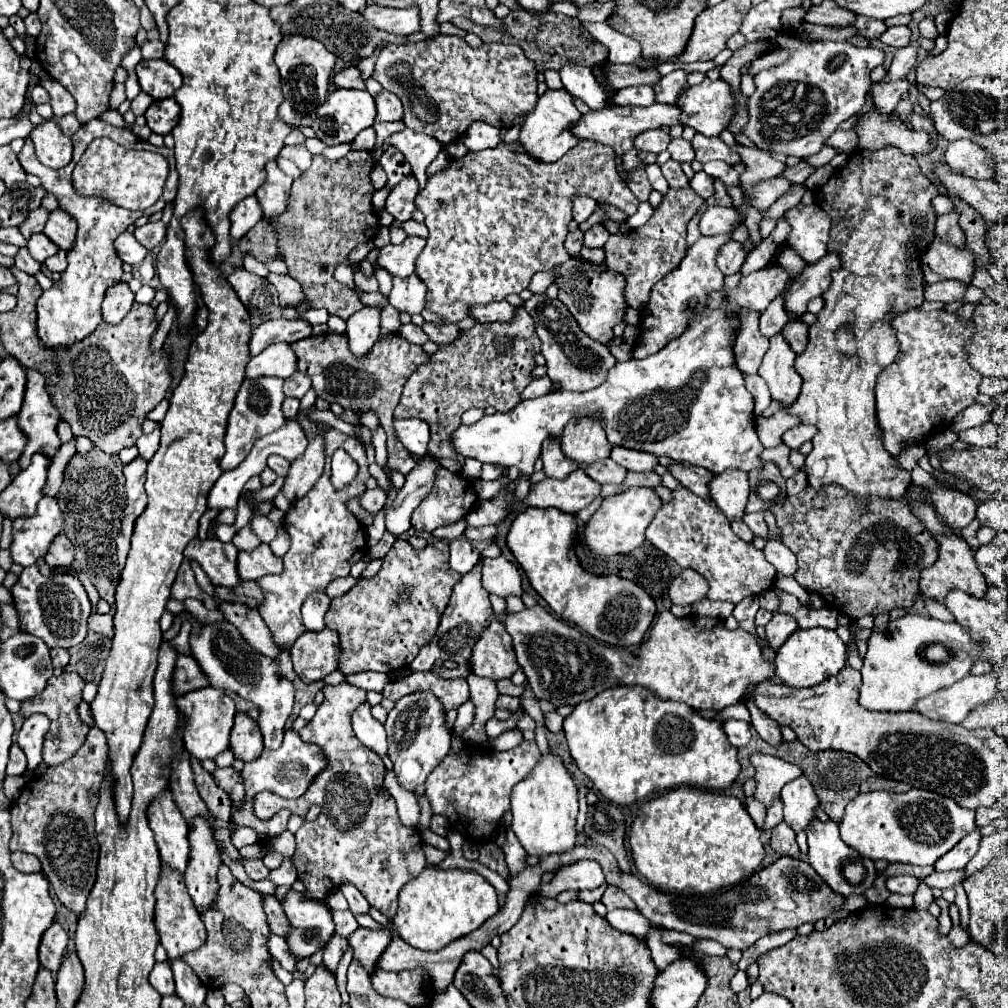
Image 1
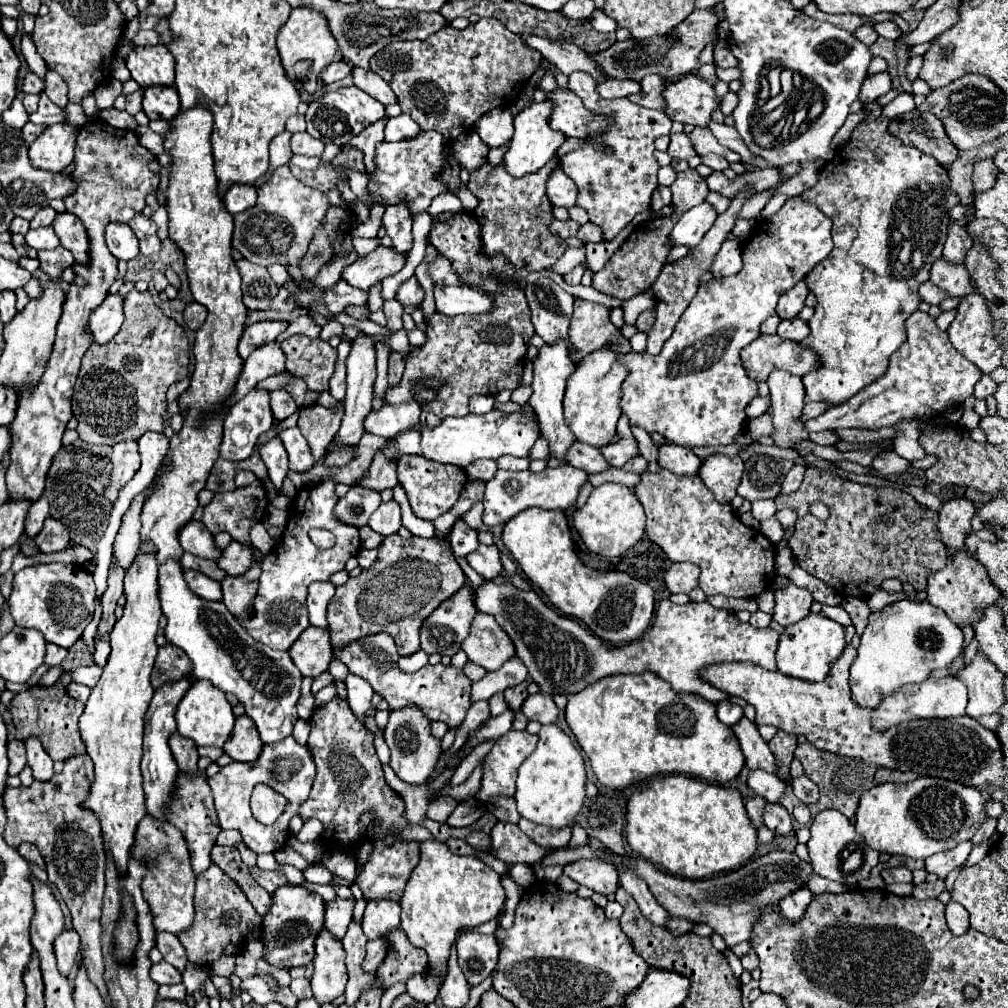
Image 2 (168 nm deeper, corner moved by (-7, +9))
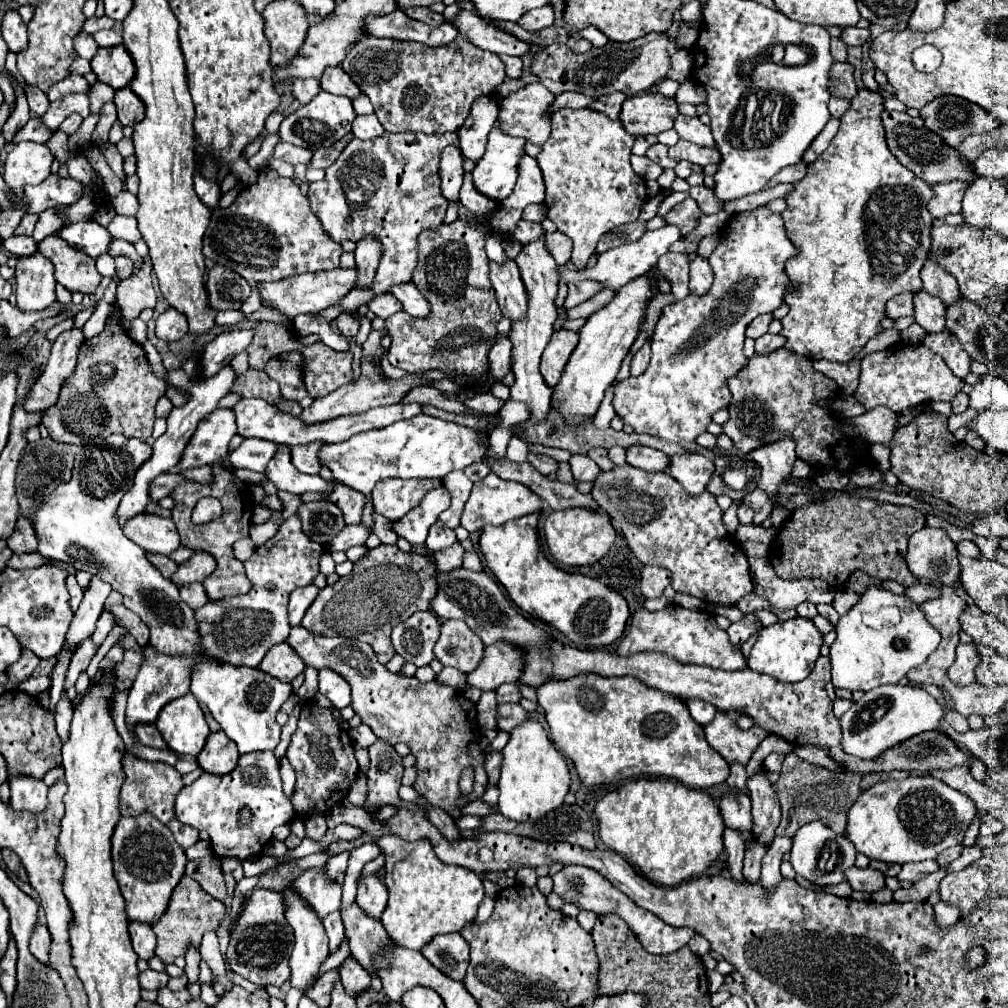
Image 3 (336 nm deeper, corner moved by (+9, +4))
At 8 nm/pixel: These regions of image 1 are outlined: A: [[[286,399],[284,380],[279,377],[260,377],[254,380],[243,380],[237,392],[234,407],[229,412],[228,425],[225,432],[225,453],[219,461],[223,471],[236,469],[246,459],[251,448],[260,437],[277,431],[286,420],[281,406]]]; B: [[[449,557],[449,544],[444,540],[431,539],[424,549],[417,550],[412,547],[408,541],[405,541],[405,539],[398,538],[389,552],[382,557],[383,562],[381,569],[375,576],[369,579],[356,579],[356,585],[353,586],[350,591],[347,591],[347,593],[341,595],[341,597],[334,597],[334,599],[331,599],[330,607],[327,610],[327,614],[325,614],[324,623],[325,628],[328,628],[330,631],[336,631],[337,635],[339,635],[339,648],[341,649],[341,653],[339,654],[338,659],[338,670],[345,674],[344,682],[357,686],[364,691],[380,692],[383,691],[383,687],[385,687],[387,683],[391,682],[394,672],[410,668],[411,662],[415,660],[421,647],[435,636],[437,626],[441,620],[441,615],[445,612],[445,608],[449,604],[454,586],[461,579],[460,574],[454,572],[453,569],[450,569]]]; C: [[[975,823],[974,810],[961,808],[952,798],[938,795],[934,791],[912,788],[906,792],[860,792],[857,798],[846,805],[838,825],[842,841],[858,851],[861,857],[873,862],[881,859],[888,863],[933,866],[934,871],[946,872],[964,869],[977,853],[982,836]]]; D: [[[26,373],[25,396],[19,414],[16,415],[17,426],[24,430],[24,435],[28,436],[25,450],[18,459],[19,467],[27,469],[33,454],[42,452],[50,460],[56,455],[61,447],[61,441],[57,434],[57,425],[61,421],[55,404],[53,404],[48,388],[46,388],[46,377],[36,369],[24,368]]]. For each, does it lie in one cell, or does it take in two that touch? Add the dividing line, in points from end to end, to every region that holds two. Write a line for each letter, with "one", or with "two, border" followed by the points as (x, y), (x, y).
A: one
B: two, border (345, 674), (377, 670), (392, 675)
C: two, border (977, 828), (965, 834), (931, 865)
D: one

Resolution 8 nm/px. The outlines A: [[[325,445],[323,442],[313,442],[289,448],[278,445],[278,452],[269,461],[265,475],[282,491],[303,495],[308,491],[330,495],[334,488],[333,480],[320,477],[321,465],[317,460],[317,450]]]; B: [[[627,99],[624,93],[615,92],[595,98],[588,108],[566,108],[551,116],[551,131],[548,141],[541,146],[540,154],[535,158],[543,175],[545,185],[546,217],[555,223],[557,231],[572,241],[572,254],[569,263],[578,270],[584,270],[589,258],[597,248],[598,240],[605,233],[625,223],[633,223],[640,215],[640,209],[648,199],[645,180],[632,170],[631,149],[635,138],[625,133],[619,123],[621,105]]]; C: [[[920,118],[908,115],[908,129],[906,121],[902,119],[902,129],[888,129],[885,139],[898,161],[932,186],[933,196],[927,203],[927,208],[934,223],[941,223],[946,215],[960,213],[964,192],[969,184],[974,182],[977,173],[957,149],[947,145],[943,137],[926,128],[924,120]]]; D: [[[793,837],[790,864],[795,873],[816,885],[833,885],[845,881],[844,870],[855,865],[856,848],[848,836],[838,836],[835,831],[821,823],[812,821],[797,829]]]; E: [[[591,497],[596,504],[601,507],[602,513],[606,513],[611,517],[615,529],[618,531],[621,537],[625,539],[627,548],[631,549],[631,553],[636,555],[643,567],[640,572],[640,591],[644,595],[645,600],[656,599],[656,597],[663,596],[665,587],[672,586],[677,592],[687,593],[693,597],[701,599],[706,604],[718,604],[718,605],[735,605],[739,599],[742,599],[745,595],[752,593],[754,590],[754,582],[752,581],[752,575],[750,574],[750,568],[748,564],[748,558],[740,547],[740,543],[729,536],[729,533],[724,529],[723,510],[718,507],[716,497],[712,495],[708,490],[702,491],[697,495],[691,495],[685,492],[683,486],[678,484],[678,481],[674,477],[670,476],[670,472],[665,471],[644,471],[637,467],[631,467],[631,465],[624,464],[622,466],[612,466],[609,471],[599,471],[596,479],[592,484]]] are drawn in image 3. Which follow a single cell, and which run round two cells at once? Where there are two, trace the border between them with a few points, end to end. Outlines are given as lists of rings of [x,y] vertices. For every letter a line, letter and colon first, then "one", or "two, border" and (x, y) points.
A: two, border (290, 448), (291, 464), (299, 472), (316, 474)
B: two, border (586, 108), (599, 112), (609, 119), (617, 120)
C: two, border (968, 184), (965, 181), (952, 180), (938, 182), (932, 186)
D: one
E: two, border (643, 565), (652, 564), (665, 568), (670, 574), (671, 585)

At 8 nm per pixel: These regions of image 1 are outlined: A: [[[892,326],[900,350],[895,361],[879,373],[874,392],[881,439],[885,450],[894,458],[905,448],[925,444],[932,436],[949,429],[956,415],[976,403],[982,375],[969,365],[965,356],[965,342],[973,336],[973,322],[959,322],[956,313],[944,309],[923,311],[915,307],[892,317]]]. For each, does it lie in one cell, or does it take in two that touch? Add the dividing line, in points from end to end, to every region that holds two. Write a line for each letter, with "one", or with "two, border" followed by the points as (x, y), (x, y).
A: one

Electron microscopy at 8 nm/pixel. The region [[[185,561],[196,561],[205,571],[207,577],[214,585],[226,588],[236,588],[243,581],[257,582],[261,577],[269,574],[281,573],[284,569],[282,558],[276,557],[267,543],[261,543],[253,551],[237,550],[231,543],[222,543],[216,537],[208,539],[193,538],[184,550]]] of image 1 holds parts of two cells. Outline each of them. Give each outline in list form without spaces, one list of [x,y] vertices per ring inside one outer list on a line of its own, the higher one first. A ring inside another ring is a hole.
[[[195,537],[185,547],[184,560],[199,563],[212,584],[236,588],[242,582],[237,575],[237,552],[233,542],[222,543],[216,537],[201,541]]]
[[[261,543],[253,551],[238,550],[236,569],[242,582],[257,582],[265,575],[281,573],[284,562],[274,555],[267,543]]]

